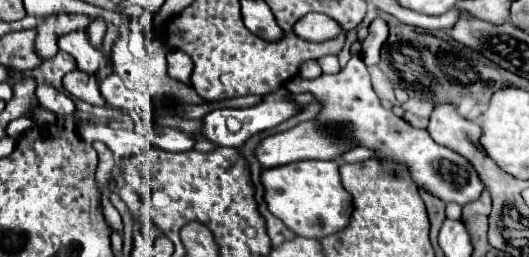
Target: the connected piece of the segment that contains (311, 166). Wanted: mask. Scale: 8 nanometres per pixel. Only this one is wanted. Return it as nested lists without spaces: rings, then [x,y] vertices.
[[[317,159],[295,161],[289,165],[265,169],[261,181],[265,185],[265,201],[269,211],[297,235],[321,239],[349,225],[349,217],[353,213],[353,197],[349,197],[341,185],[339,163]]]

